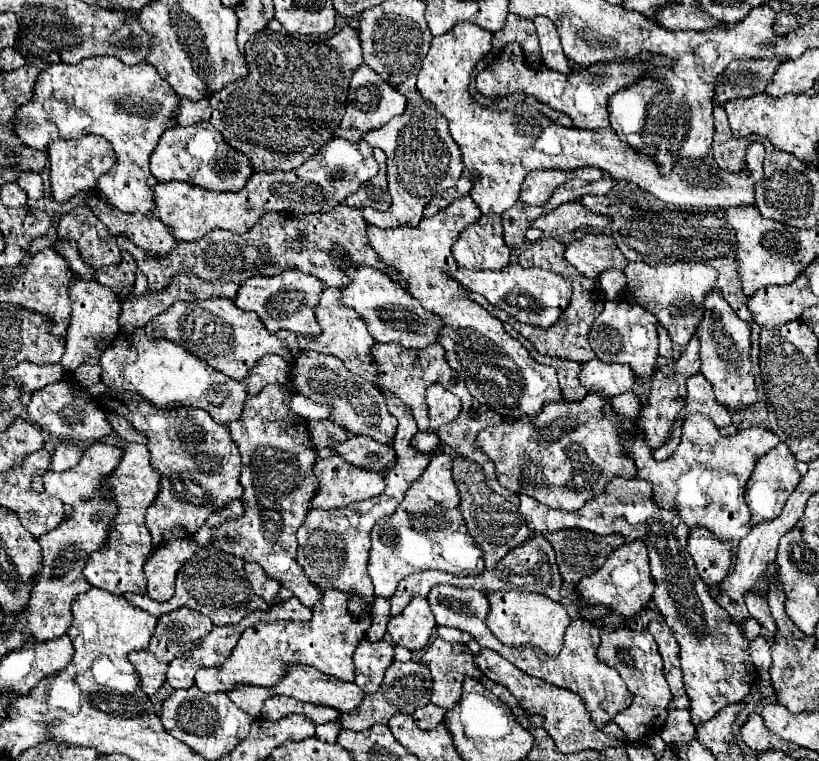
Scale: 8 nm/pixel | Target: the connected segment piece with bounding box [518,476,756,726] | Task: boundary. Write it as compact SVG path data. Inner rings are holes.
M614 476L600 496L594 496L576 512L554 510L526 494L518 494L518 498L522 516L532 532L546 534L562 528L584 528L596 534L622 534L626 542L632 542L634 538L646 542L656 584L652 600L680 646L684 688L690 698L690 720L694 726L710 720L726 704L740 702L750 694L756 670L748 654L748 640L740 636L738 626L732 624L728 614L712 600L712 596L708 596L708 586L696 576L696 568L692 568L692 558L686 550L688 526L676 510L660 508L652 500L654 492L650 482Z

